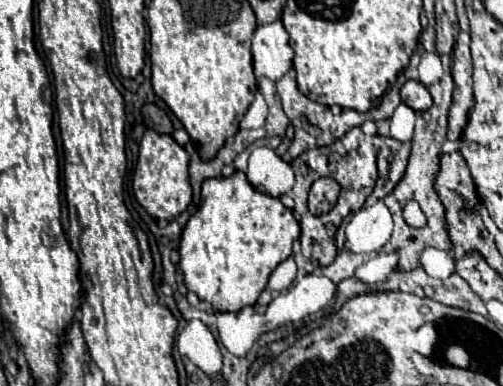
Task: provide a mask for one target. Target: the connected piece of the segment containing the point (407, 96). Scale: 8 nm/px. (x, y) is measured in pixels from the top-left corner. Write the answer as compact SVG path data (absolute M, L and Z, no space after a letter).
M407 80L401 88L401 100L411 106L413 110L427 110L431 108L431 94L427 86L419 80Z

